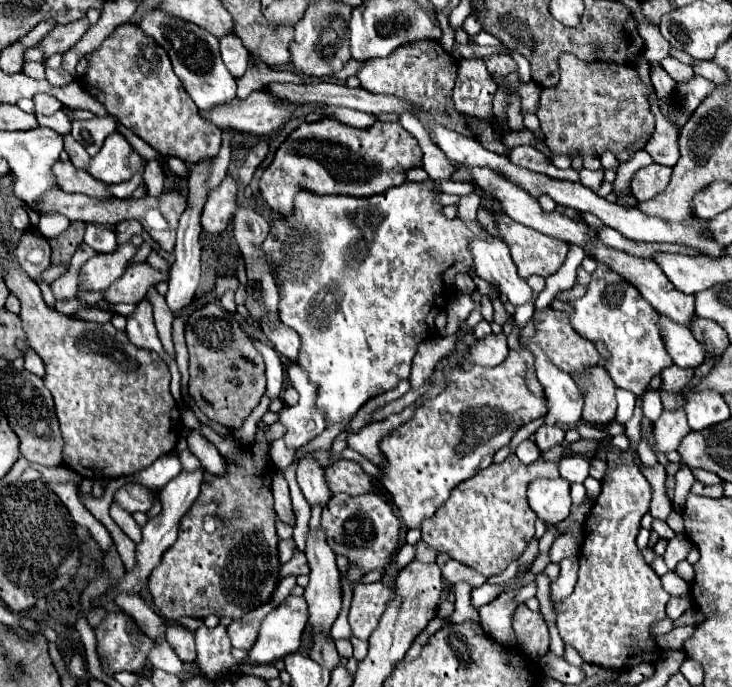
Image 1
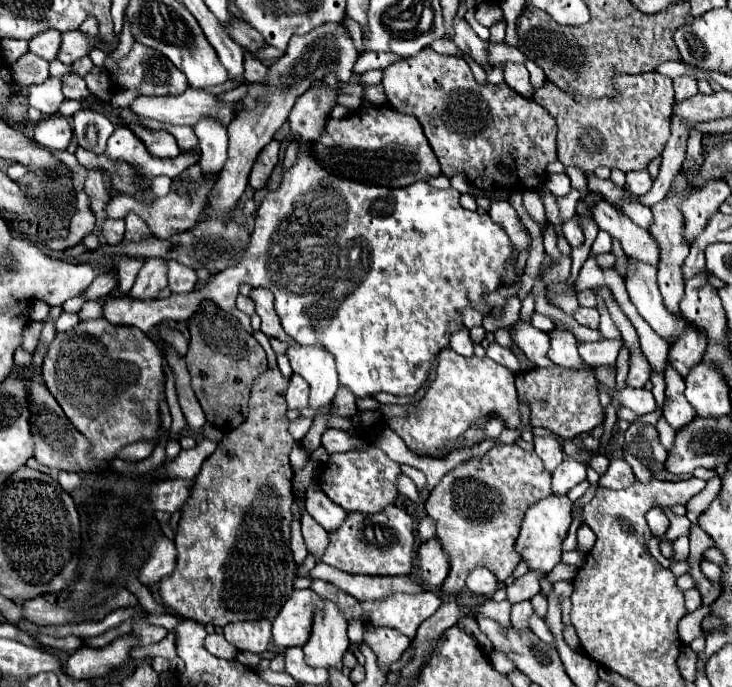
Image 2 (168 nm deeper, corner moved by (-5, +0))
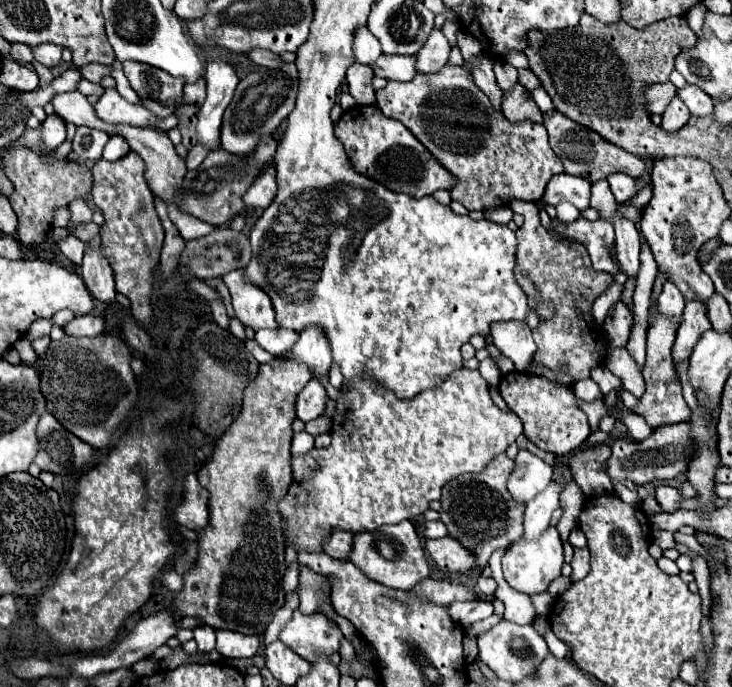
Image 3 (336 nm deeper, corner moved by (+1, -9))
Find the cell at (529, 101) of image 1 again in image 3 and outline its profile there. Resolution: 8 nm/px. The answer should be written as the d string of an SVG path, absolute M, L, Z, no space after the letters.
M381 55L373 65L373 73L383 79L395 81L409 81L417 75L417 57L399 57L399 55Z

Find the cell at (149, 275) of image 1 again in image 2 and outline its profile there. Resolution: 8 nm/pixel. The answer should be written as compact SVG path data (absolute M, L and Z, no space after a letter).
M169 260L169 288L171 292L191 292L197 284L195 270Z

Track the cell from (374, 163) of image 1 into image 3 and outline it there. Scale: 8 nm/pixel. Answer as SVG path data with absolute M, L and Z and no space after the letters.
M355 105L345 111L335 123L335 137L343 143L345 153L359 175L365 175L395 193L425 197L437 189L449 189L449 185L453 185L453 177L443 171L417 137L401 121L385 117L375 105Z

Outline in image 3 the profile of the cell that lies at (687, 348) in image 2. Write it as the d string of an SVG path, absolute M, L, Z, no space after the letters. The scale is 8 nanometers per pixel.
M685 305L683 321L677 329L677 339L675 339L675 345L673 345L673 361L675 363L687 361L693 347L697 345L699 337L707 329L711 329L709 319L707 319L707 311L701 309L701 305Z

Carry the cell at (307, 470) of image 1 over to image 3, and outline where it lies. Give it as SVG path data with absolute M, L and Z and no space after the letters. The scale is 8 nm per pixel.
M333 529L323 539L323 551L337 559L349 559L351 541L353 541L353 533L343 529Z

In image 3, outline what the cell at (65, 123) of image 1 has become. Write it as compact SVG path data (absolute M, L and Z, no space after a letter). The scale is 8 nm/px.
M133 151L121 161L97 161L91 169L91 197L105 215L105 225L101 227L101 249L113 267L115 287L131 301L133 319L139 325L149 325L153 319L149 297L165 233L155 213L155 197L143 177L143 169L145 165L141 165L141 159Z

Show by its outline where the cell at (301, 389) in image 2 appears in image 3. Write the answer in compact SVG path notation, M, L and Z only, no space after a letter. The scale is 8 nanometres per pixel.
M309 381L305 385L305 389L297 395L295 401L295 413L301 421L311 421L317 415L323 415L325 409L325 401L327 401L327 391L323 385L317 385L317 381Z

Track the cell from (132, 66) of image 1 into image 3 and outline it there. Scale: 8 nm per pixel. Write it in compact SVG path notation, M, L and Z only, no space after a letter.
M125 61L123 69L125 69L125 77L129 79L131 87L137 91L141 99L155 99L159 103L181 101L183 85L185 85L183 79L137 61Z

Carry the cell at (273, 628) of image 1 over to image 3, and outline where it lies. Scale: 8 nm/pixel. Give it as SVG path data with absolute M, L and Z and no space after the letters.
M299 609L293 611L291 621L279 633L279 641L307 661L313 661L313 653L317 649L335 653L339 649L341 637L343 633L339 631L337 623L327 619L321 611L303 615Z

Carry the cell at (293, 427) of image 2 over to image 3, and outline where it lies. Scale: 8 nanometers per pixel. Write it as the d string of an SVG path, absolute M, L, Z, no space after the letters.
M321 415L321 417L305 423L305 431L307 431L309 435L313 435L313 437L317 437L317 435L321 435L321 433L329 433L329 429L331 429L331 419L325 417L325 415Z

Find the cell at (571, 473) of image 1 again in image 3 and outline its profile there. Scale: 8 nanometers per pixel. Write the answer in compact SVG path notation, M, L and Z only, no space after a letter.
M553 479L545 491L537 493L525 509L525 539L537 539L541 531L549 525L553 511L559 507L559 495L561 495L563 483L559 479Z

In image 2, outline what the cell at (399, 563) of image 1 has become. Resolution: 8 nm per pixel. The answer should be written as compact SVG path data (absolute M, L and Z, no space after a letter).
M425 516L421 522L419 522L419 536L421 536L421 540L425 542L425 540L429 540L429 538L433 538L435 536L435 522L431 520L431 516Z

